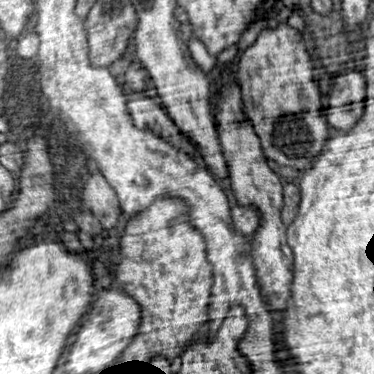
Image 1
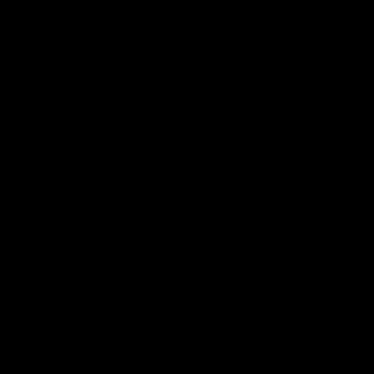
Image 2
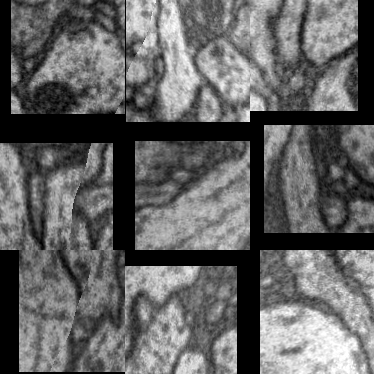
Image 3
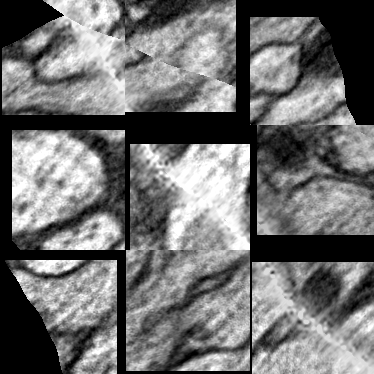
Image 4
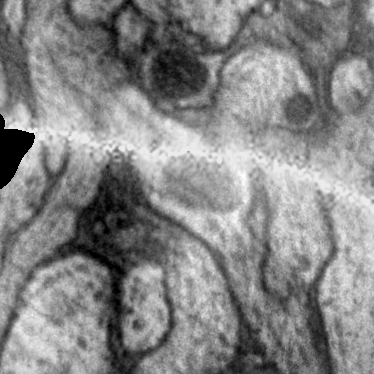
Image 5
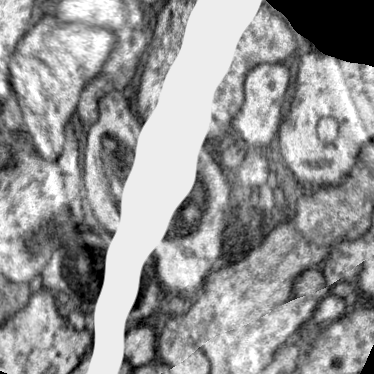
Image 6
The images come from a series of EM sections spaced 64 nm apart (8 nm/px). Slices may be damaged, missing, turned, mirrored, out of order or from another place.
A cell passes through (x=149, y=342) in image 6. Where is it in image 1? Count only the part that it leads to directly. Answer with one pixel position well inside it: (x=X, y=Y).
(x=135, y=79)

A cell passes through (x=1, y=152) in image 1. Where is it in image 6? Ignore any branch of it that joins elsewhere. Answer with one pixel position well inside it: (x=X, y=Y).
(x=310, y=283)

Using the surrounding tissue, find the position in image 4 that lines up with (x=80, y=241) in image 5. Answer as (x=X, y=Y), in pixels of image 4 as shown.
(x=112, y=153)

